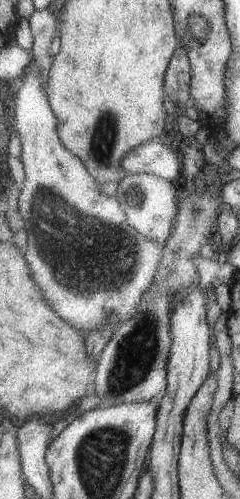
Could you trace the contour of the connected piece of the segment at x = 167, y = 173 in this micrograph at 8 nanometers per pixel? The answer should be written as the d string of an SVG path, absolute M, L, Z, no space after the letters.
M147 141L130 150L122 158L127 174L155 173L178 182L182 174L181 152L173 144Z

